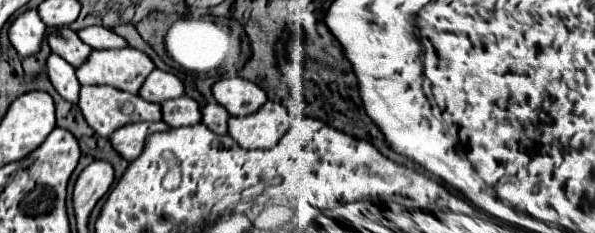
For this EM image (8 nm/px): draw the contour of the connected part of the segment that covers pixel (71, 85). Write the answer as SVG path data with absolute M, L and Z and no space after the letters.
M50 54L46 60L46 74L64 100L78 102L80 82L76 80L76 70L64 58L60 58L58 54Z

